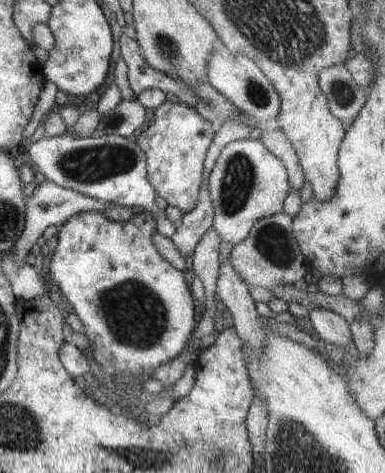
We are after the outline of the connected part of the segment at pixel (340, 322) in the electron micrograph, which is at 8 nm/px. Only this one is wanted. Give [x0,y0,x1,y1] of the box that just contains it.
[307,308,354,345]

